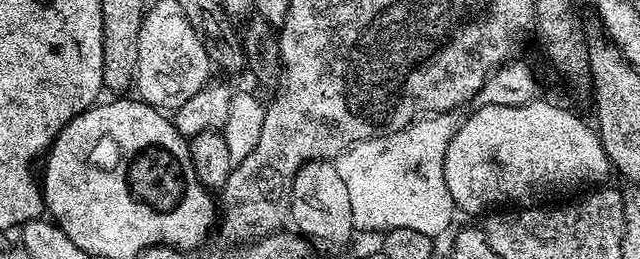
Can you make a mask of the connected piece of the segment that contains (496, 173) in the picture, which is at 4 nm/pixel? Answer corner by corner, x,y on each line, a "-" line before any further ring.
542,102
515,107
483,103
475,106
475,111
463,123
461,120
457,124
445,157
444,179
459,212
467,211
470,215
481,216
495,209
533,207
553,200
550,198
554,194
581,192
591,185
602,185
609,180
606,178
612,175
610,158
608,153
604,153
597,130
591,124
589,127
580,116
573,115
568,108

